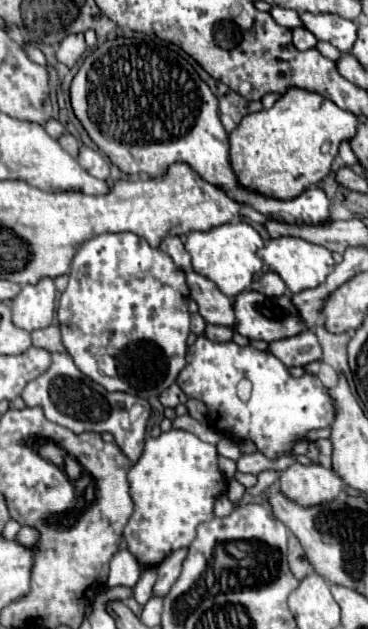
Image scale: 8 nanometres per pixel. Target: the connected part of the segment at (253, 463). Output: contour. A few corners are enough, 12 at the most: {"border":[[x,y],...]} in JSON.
{"border":[[261,452],[241,454],[237,470],[243,474],[259,474],[273,468]]}

